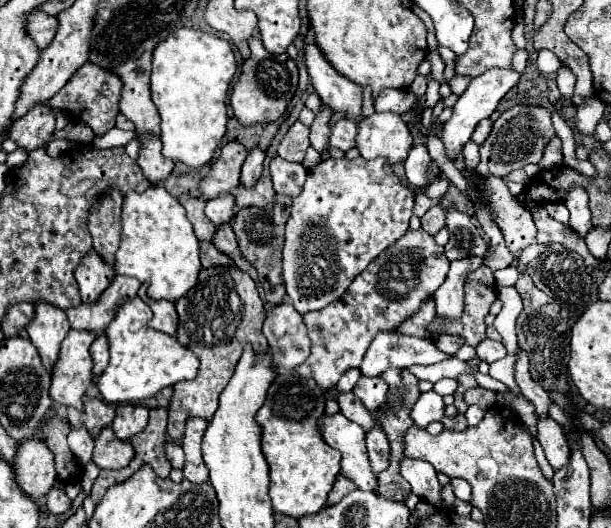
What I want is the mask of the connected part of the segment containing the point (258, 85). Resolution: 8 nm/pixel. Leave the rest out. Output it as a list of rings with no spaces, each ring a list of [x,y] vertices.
[[[257,37],[249,39],[249,47],[251,47],[251,57],[243,61],[239,79],[233,83],[229,103],[233,107],[235,117],[243,125],[271,123],[271,121],[277,121],[285,113],[285,109],[297,89],[297,79],[299,79],[297,65],[287,53],[283,53],[283,55],[269,53],[263,47],[261,39],[257,39]]]

